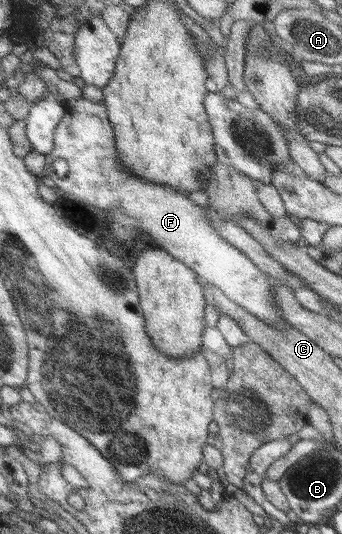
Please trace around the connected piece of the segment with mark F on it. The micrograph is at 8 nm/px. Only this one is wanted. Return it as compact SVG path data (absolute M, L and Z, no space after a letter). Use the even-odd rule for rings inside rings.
M84 98L69 103L70 110L57 128L55 150L47 156L46 176L54 180L54 188L65 189L79 199L95 205L101 211L123 211L137 221L155 246L165 250L177 261L185 263L196 273L200 283L209 283L255 315L259 321L271 327L283 327L283 316L273 302L273 286L268 275L253 264L249 256L221 238L207 218L206 208L193 203L189 196L173 190L165 184L147 182L135 177L121 165L117 156L115 134L101 102L93 103ZM57 159L65 159L70 166L68 174L61 178L53 169Z

